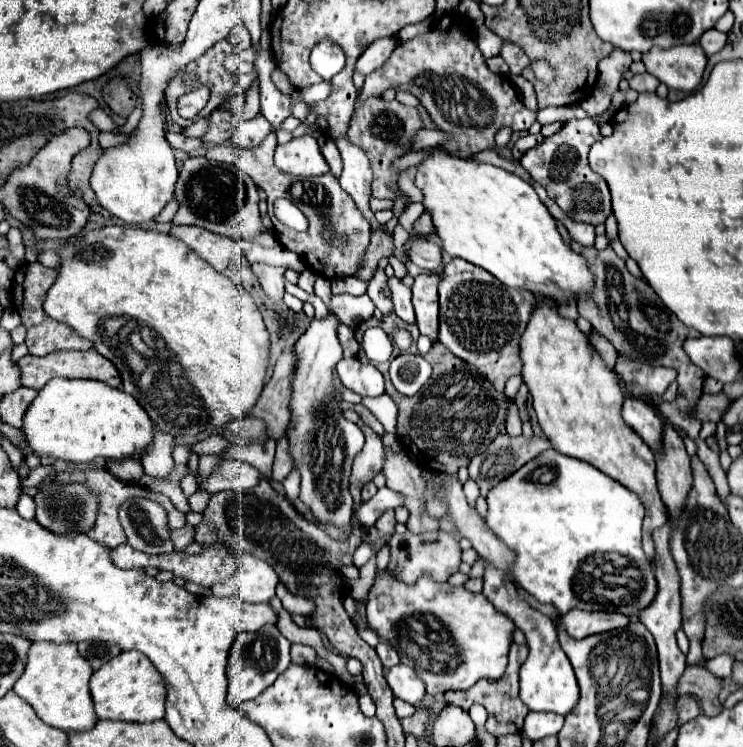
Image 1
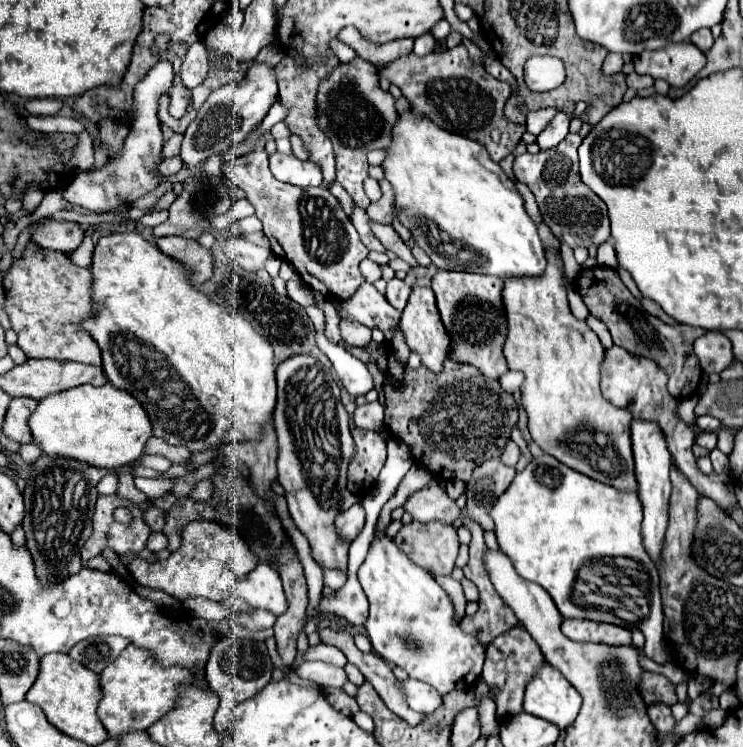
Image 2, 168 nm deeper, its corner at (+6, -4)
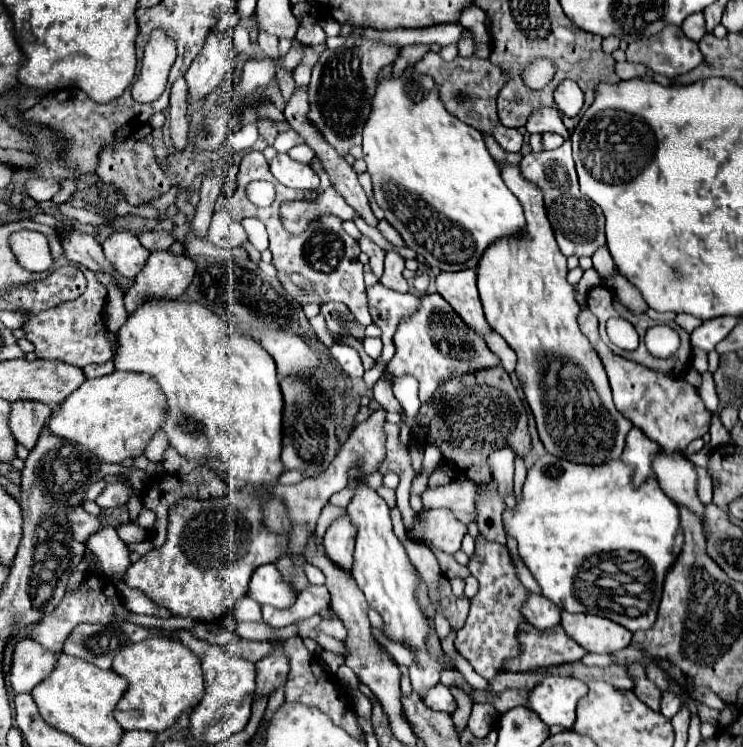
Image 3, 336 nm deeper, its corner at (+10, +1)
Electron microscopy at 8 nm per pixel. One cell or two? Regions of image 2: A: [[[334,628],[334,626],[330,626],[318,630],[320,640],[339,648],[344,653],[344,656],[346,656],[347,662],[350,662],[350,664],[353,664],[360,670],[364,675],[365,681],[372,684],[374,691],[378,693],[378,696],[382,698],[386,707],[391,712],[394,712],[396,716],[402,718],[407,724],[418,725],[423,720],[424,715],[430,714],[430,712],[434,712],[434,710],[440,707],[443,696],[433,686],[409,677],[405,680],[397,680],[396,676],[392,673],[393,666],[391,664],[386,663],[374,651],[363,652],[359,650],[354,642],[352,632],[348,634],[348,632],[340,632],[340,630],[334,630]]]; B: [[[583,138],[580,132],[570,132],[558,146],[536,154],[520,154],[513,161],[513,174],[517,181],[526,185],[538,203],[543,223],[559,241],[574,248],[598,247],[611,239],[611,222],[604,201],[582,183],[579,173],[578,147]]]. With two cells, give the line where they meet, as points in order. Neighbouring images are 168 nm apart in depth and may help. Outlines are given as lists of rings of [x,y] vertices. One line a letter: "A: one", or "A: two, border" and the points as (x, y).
A: two, border (399, 681), (399, 689), (407, 705), (423, 715)
B: one

